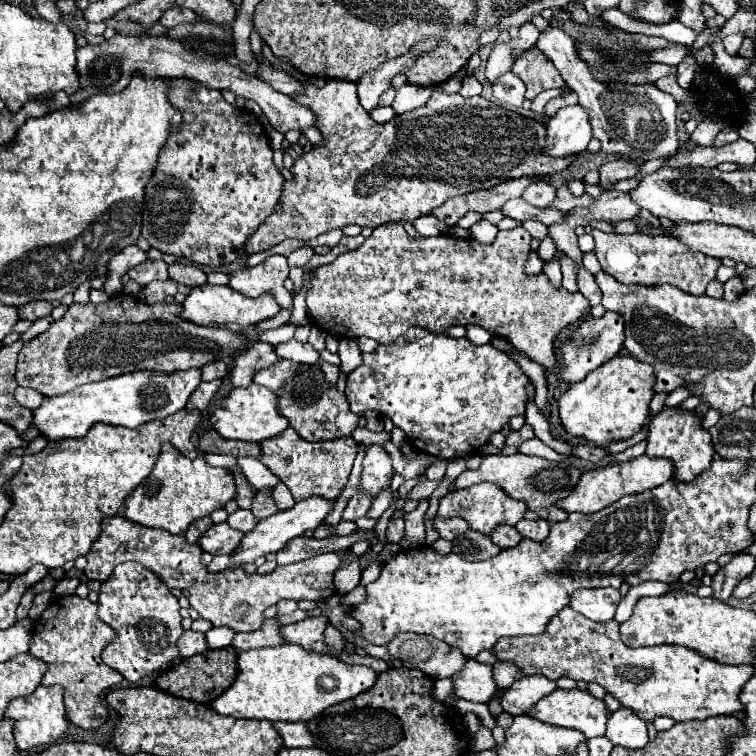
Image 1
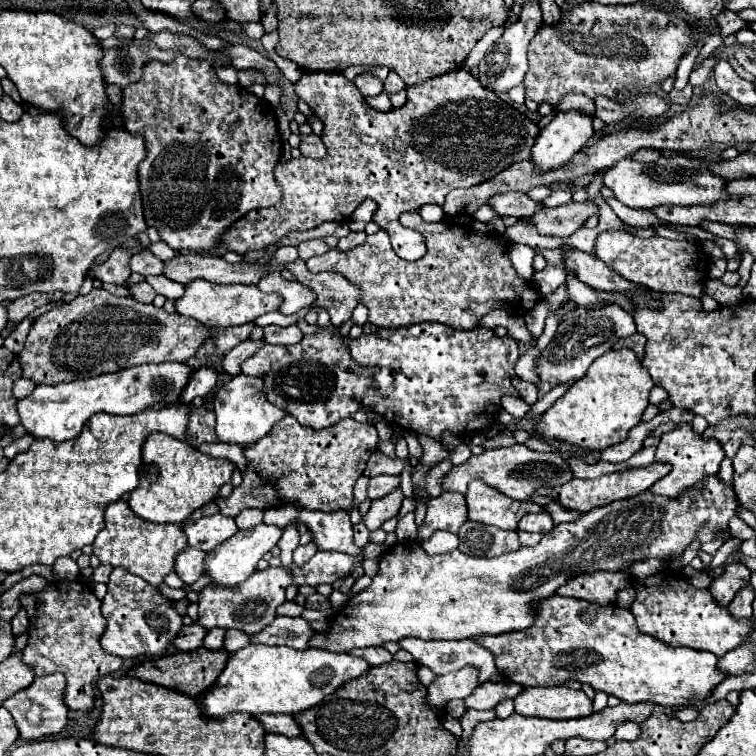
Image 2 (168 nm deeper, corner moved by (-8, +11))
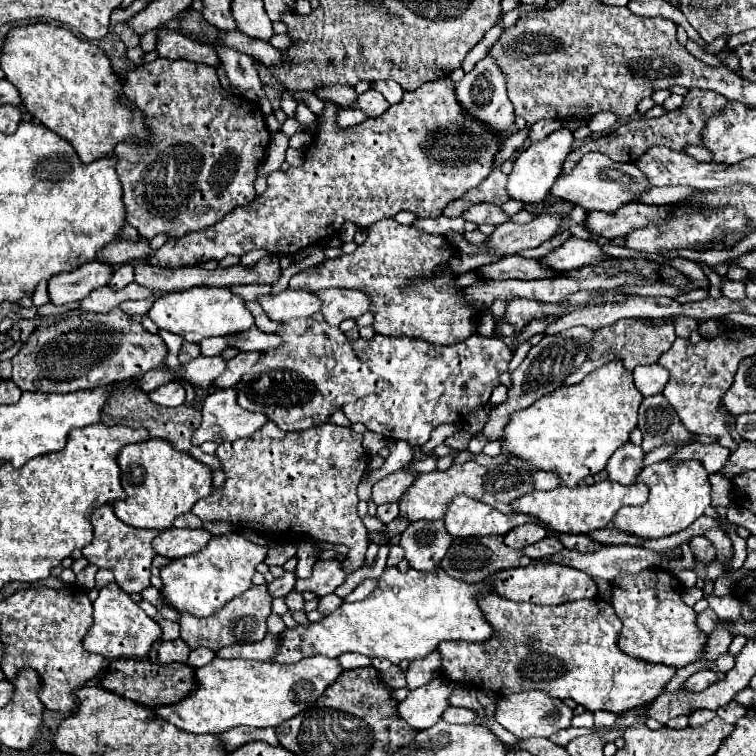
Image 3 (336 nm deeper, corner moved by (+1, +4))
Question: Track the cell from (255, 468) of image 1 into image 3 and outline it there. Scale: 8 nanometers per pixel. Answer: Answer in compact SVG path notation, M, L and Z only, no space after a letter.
M218 389L210 393L202 407L202 423L192 435L192 445L204 441L236 441L254 435L268 419L262 413L246 411L236 401L236 389Z

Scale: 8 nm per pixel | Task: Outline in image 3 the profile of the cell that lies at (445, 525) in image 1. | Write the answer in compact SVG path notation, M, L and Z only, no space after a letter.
M442 519L410 523L400 539L400 545L406 551L406 559L410 561L410 567L418 571L434 571L434 567L446 555L450 543L452 537L444 529Z

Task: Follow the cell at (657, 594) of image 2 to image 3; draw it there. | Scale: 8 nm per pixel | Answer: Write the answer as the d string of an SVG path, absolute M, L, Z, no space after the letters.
M658 567L612 581L612 607L624 625L618 645L626 655L674 667L684 667L702 659L708 635L698 629L696 611L682 601L679 589L682 589L680 581Z

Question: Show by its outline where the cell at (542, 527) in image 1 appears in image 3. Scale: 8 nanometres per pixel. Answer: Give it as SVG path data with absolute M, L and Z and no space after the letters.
M526 523L526 525L518 525L512 531L508 531L504 535L504 541L512 549L522 549L526 545L538 543L542 537L546 537L546 529L542 525L538 525L538 523Z

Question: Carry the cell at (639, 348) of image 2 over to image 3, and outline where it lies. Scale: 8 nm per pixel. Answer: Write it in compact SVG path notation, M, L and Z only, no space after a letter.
M620 319L618 323L612 323L610 327L602 327L598 329L598 335L594 337L592 345L590 345L590 351L588 351L588 361L582 363L582 367L578 367L568 379L566 383L568 385L574 385L574 383L580 383L590 371L602 367L604 363L608 361L614 361L614 359L620 359L624 363L624 367L628 371L632 371L634 367L638 365L650 365L650 363L656 363L656 359L670 349L670 345L674 343L676 335L674 335L674 327L670 323L670 319L662 325L662 327L648 327L644 325L640 319Z

